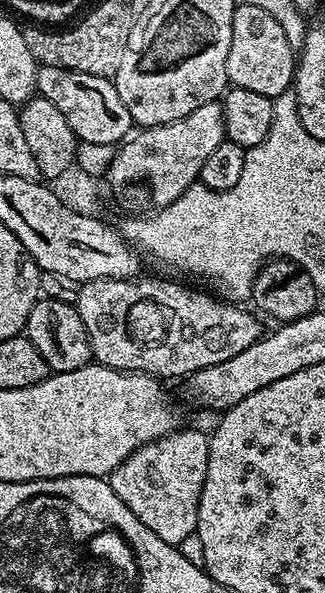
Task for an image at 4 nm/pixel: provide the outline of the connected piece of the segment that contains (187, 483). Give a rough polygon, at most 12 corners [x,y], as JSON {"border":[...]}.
{"border":[[209,433],[134,450],[108,485],[162,542],[195,533]]}

